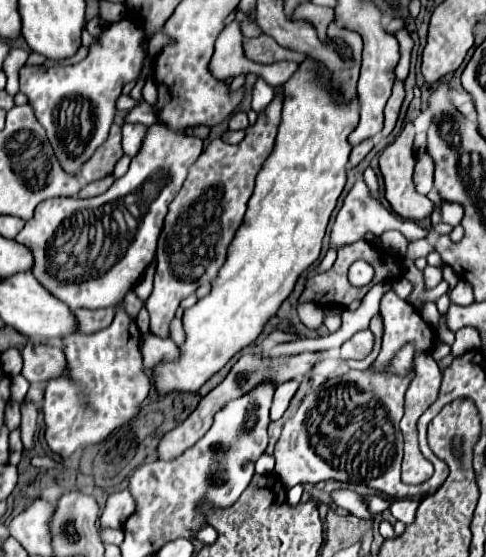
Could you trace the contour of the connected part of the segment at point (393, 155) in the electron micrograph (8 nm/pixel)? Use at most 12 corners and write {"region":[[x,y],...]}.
{"region":[[413,124],[379,156],[385,198],[401,218],[423,220],[435,202],[415,190]]}

